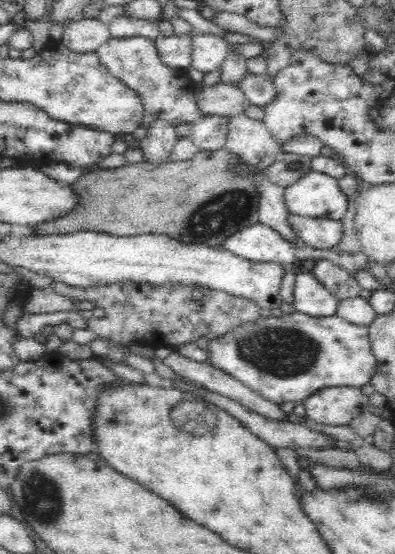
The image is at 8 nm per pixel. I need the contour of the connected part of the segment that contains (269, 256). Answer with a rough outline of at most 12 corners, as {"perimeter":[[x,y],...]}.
{"perimeter":[[260,221],[223,247],[252,262],[291,267],[290,242]]}

